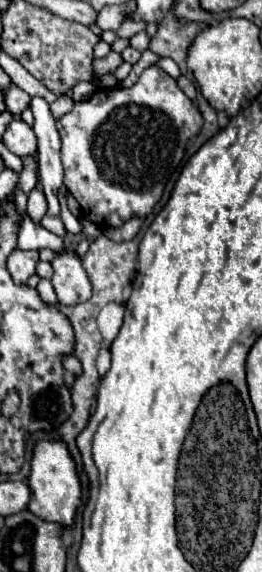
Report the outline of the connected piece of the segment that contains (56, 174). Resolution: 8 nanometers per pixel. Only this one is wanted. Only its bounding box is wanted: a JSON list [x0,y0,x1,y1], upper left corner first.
[29,96,63,216]

